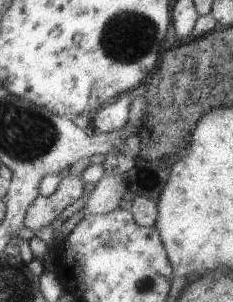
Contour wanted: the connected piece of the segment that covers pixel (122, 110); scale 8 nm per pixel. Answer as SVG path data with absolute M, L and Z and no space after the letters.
M128 92L121 95L117 101L113 101L113 103L108 104L106 107L99 109L93 117L93 125L104 134L126 126L135 98L135 93Z

